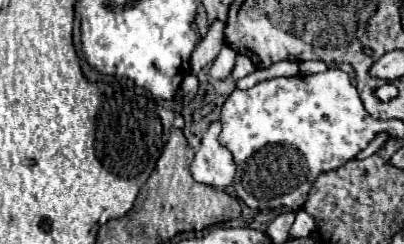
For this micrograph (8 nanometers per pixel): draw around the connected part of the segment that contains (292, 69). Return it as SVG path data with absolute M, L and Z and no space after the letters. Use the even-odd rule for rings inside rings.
M276 62L272 64L270 68L258 68L256 72L252 72L250 76L238 80L238 88L246 90L246 88L252 88L254 84L262 82L262 80L270 80L270 78L280 78L280 76L298 76L298 62Z

